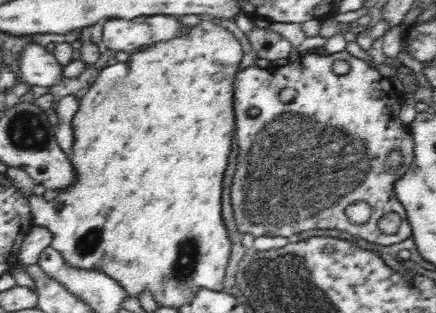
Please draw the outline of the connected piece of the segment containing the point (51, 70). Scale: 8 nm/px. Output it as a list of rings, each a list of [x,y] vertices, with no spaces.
[[[42,45],[25,46],[21,52],[20,71],[17,79],[32,87],[48,89],[60,84],[63,67],[56,57],[44,49]]]

